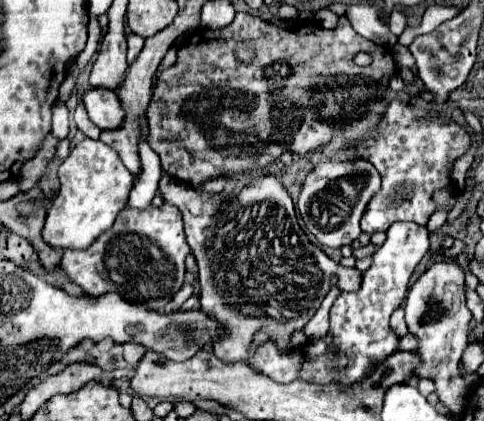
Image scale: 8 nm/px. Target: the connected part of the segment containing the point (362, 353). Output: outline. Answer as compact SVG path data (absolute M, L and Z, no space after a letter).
M393 223L393 227L387 231L385 245L373 253L373 265L363 273L361 289L355 293L341 293L335 299L335 303L331 307L331 329L329 329L327 337L323 337L319 341L311 341L305 347L301 347L293 353L287 353L287 355L273 349L271 343L261 345L255 351L255 355L249 359L249 365L259 369L261 373L269 375L273 381L281 381L281 383L291 383L291 381L303 379L307 383L319 383L319 385L327 385L327 383L353 385L353 383L363 381L375 363L385 361L397 349L399 339L389 327L389 317L403 303L403 299L407 295L409 277L427 251L429 251L429 231L426 226L417 225L417 223Z

